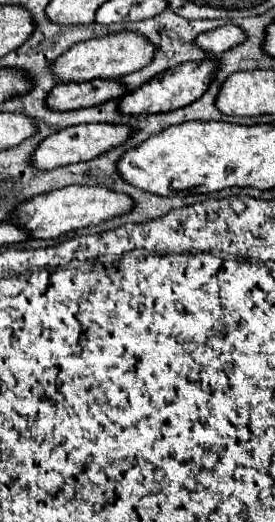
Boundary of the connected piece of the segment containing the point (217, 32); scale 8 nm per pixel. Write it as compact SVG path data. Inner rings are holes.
M233 23L217 27L209 33L203 33L197 37L197 45L205 51L205 53L213 53L213 55L221 55L237 45L241 45L241 41L245 41L245 31Z

